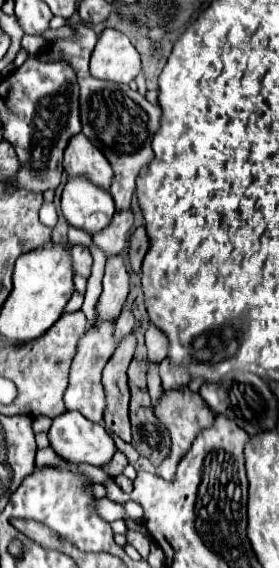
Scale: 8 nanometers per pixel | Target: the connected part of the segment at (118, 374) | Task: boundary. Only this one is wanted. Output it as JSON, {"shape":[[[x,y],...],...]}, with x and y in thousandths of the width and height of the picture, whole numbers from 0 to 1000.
{"shape":[[[455,588],[412,623],[369,648],[369,683],[384,697],[384,718],[369,729],[376,754],[398,764],[419,764],[434,775],[470,778],[470,754],[462,754],[462,680],[455,680],[455,644],[477,630],[491,609],[484,588]]]}

